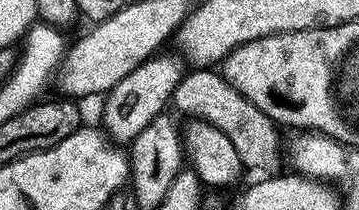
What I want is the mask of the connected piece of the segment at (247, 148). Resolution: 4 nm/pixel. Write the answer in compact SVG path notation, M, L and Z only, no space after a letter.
M192 69L178 81L170 100L171 106L212 123L226 137L230 137L238 153L241 164L248 167L272 167L280 155L280 135L277 124L271 117L262 113L238 89L234 89L216 69Z

